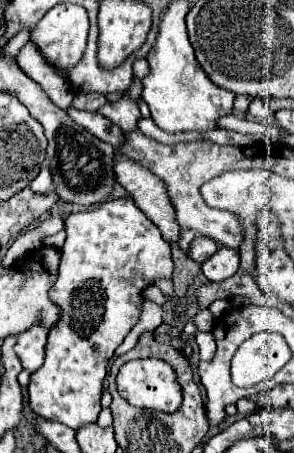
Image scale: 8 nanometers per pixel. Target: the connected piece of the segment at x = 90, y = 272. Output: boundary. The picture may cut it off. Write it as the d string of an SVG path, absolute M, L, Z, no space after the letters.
M132 198L112 200L94 210L70 214L66 218L66 232L68 238L62 248L58 280L50 292L50 298L54 298L54 302L62 308L62 322L58 322L58 326L48 334L46 360L42 368L30 376L28 398L34 414L78 430L80 426L96 422L98 418L102 382L106 378L108 362L126 334L138 322L140 304L144 302L140 292L154 284L156 278L170 278L174 264L170 256L170 244L164 240L160 228L148 220L142 210L138 210Z

